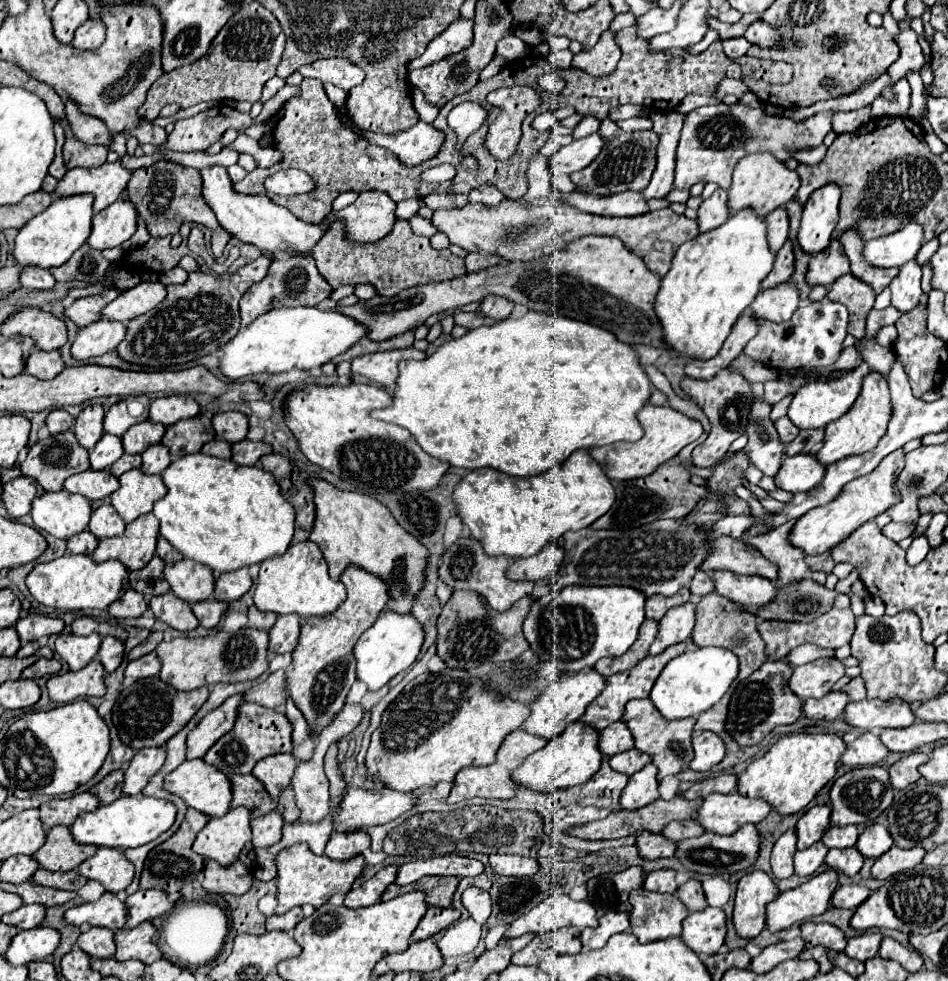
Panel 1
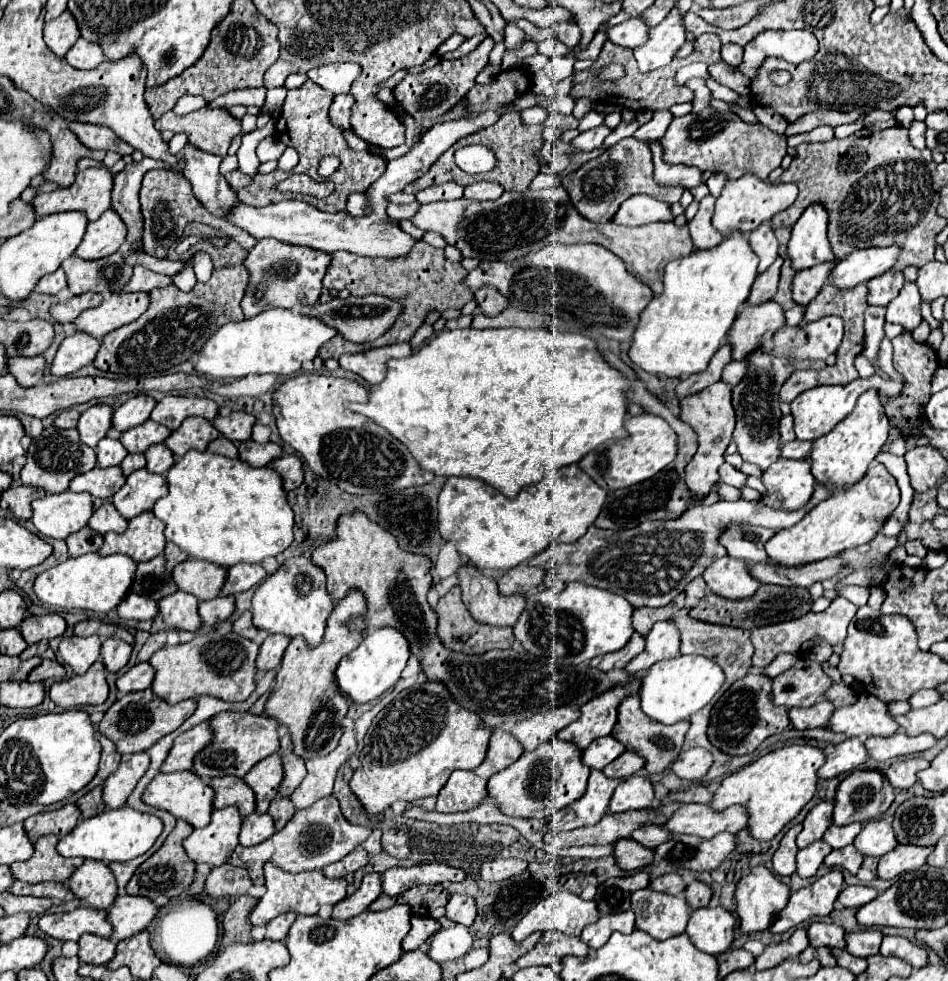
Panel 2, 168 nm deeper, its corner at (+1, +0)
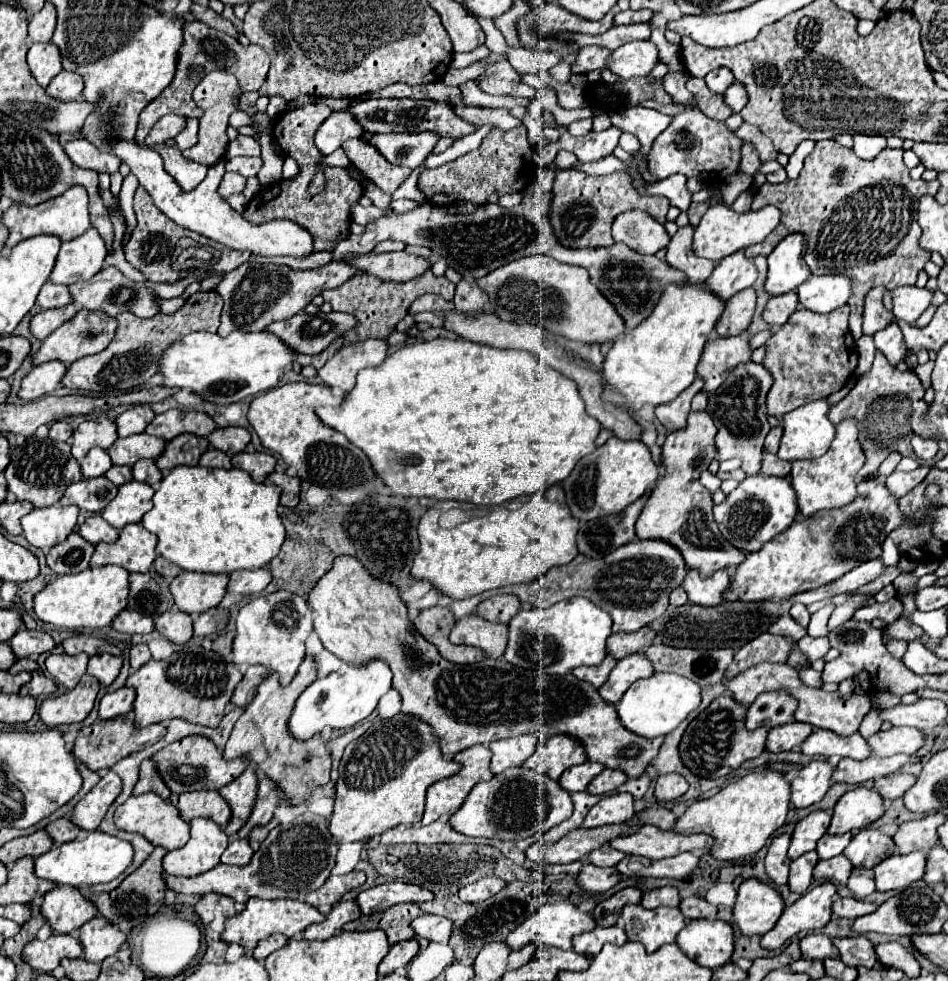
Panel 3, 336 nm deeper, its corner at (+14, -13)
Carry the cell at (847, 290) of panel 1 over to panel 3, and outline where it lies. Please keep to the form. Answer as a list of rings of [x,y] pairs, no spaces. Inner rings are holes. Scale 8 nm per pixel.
[[[848,304],[828,314],[798,308],[788,318],[788,322],[766,342],[766,358],[762,364],[774,374],[774,386],[770,388],[766,400],[770,416],[780,418],[806,402],[826,398],[844,388],[858,362],[856,344],[848,328],[848,314]]]

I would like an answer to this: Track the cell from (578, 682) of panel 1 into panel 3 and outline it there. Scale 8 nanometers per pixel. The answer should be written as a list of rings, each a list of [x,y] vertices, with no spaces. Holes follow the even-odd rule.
[[[520,734],[514,738],[506,738],[506,740],[498,740],[490,744],[492,750],[492,772],[500,774],[506,768],[512,766],[522,766],[538,748],[538,744],[542,742],[542,738],[538,734]]]

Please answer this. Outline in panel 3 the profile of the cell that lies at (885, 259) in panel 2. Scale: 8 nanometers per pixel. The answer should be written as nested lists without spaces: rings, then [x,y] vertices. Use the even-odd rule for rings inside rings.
[[[846,274],[810,276],[808,282],[798,286],[798,300],[804,308],[826,314],[844,306],[852,292],[852,278]]]

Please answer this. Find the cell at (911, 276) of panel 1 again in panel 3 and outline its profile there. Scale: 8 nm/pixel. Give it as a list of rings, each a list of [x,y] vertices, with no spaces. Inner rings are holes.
[[[890,322],[886,328],[878,330],[874,336],[874,344],[878,350],[882,350],[882,354],[886,354],[888,362],[892,366],[896,366],[904,354],[906,354],[906,344],[904,344],[904,336],[902,330],[898,328],[896,322]]]

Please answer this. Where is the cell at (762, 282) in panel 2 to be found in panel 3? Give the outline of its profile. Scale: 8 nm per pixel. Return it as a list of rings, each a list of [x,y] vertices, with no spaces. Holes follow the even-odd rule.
[[[746,288],[734,294],[732,300],[726,302],[726,310],[720,322],[716,324],[718,336],[730,336],[730,334],[744,332],[752,322],[754,308],[756,308],[756,290],[754,288]]]

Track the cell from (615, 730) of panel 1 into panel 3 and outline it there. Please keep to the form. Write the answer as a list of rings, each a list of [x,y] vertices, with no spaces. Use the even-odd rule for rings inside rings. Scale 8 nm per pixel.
[[[584,762],[578,766],[572,766],[570,770],[566,770],[560,776],[560,784],[564,790],[568,792],[578,792],[578,790],[586,790],[586,786],[590,784],[590,780],[600,774],[604,770],[602,764],[598,762]]]

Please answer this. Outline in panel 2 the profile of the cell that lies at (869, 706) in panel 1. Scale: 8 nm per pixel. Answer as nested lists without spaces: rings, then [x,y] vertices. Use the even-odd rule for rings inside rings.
[[[861,695],[855,705],[839,707],[827,725],[835,733],[845,733],[847,737],[891,737],[899,725],[887,713],[885,703],[871,695]]]

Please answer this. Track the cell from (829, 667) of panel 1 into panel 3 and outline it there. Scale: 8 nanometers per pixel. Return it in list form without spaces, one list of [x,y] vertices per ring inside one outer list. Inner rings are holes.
[[[772,690],[760,694],[748,708],[746,728],[756,730],[766,726],[768,730],[780,724],[788,724],[794,720],[794,712],[798,708],[798,700],[788,690]]]

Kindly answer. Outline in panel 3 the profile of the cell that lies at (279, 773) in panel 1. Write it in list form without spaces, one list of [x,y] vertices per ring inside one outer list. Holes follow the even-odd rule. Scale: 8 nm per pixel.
[[[250,764],[234,782],[220,788],[220,794],[228,800],[232,808],[232,818],[230,824],[224,828],[224,832],[230,838],[234,838],[238,830],[248,822],[250,812],[254,810],[254,802],[258,794],[258,778],[256,778],[254,764]]]

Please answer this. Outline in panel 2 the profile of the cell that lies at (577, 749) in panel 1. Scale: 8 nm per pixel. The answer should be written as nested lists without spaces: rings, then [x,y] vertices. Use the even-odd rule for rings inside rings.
[[[547,741],[543,745],[539,745],[535,751],[527,751],[523,753],[513,765],[509,765],[507,769],[495,773],[489,783],[487,783],[487,793],[489,797],[495,801],[495,805],[499,807],[501,813],[509,815],[509,817],[521,817],[521,819],[545,819],[551,817],[553,813],[557,813],[559,809],[565,809],[567,805],[571,805],[573,801],[577,801],[585,789],[587,789],[587,777],[589,777],[591,769],[587,769],[581,761],[581,751],[575,749],[573,743],[567,741]]]

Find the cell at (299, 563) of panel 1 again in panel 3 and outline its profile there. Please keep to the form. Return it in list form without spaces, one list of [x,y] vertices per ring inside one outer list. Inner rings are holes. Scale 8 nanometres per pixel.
[[[276,590],[244,604],[236,616],[236,638],[232,660],[238,666],[264,664],[268,672],[278,672],[282,686],[290,684],[306,656],[306,638],[312,632],[312,610],[304,598],[288,590]]]

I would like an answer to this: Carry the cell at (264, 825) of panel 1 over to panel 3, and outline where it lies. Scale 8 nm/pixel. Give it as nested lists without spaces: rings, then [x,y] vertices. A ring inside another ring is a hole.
[[[240,838],[240,840],[232,840],[226,848],[226,852],[222,854],[222,862],[224,864],[238,864],[238,866],[244,866],[250,862],[254,850],[248,842],[248,838]]]

